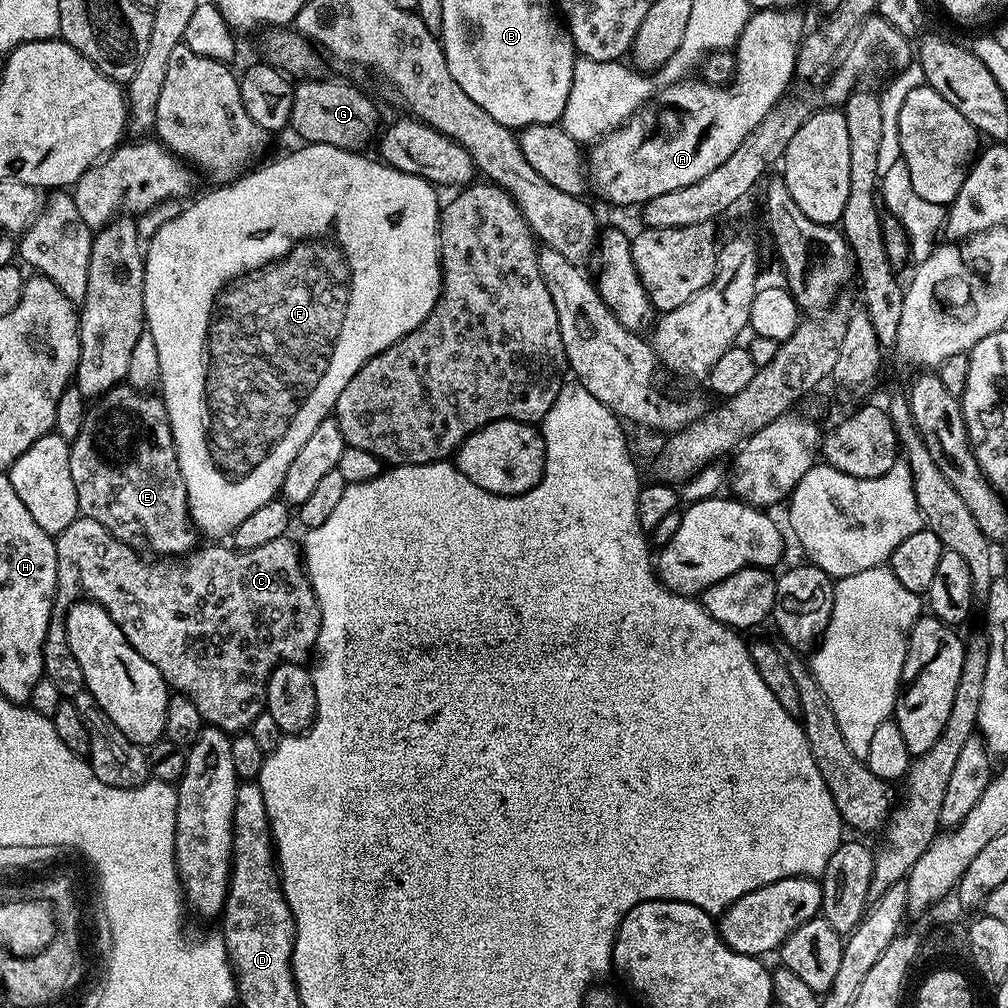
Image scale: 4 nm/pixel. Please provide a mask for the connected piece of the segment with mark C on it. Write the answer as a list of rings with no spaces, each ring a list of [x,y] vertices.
[[[77,516],[74,522],[70,522],[70,526],[66,526],[66,530],[62,530],[60,535],[55,537],[58,578],[56,579],[56,603],[52,606],[50,626],[46,630],[46,638],[44,639],[44,676],[54,678],[64,690],[84,688],[84,678],[78,678],[80,667],[77,666],[76,660],[68,649],[64,617],[70,605],[75,604],[77,600],[81,598],[94,600],[108,611],[110,618],[114,618],[114,622],[122,630],[122,634],[126,634],[128,640],[201,640],[202,646],[208,647],[208,708],[198,708],[198,714],[204,719],[205,725],[220,728],[221,731],[229,734],[243,733],[251,727],[260,712],[265,711],[264,688],[268,685],[268,675],[272,669],[277,664],[307,661],[307,656],[309,659],[310,653],[316,647],[316,639],[320,633],[320,607],[316,601],[312,584],[308,581],[308,574],[304,571],[301,549],[298,547],[297,541],[295,544],[294,541],[288,539],[287,535],[279,536],[274,538],[274,542],[266,542],[266,546],[258,546],[254,550],[246,550],[245,552],[238,552],[231,546],[225,546],[225,548],[203,548],[200,546],[191,552],[184,553],[183,556],[151,560],[145,558],[128,544],[122,543],[118,538],[114,538],[114,534],[110,534],[110,530],[106,530],[106,526],[102,526],[102,522],[94,522],[88,516]]]

